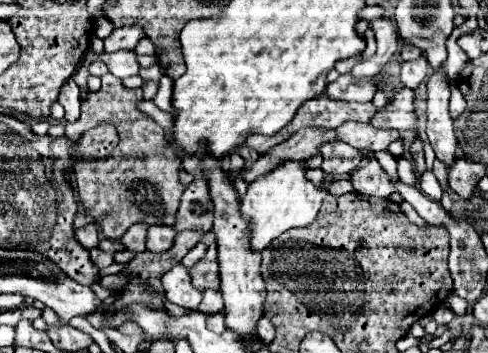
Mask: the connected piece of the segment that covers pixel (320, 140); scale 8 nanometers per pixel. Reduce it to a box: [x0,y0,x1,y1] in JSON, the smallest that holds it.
[242,127,336,183]

